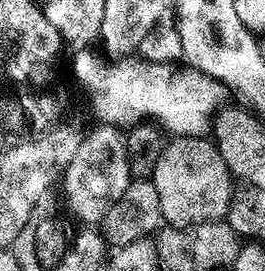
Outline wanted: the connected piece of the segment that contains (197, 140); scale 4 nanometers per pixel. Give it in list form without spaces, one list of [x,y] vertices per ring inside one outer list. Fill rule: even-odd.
[[[194,135],[176,137],[168,142],[172,143],[165,145],[150,174],[161,220],[170,227],[193,227],[195,223],[219,220],[227,210],[234,183],[215,142]]]

